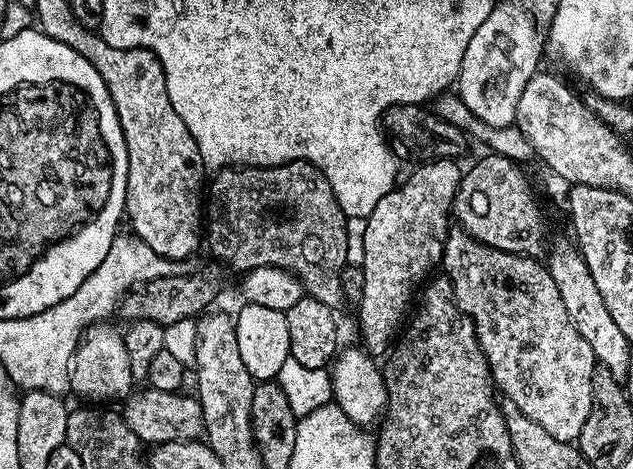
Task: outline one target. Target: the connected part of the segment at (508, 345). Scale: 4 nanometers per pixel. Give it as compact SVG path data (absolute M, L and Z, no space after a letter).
M453 230L445 240L443 272L453 283L453 298L457 302L457 307L461 309L464 316L470 316L473 320L477 331L477 341L487 358L489 372L493 375L493 383L499 389L500 395L504 399L515 402L515 406L519 406L519 410L523 410L523 414L527 414L527 418L531 418L531 422L539 422L539 426L543 426L543 430L547 430L547 434L551 434L551 438L559 438L559 442L564 444L576 442L583 430L583 422L587 422L587 414L591 414L591 406L593 405L591 374L593 369L598 367L598 363L591 346L587 346L587 338L583 338L583 334L579 334L579 330L575 330L575 326L567 314L567 306L563 306L563 298L559 298L559 286L555 286L555 278L551 278L548 267L540 259L522 256L515 252L495 250L491 246L471 238L466 232Z

